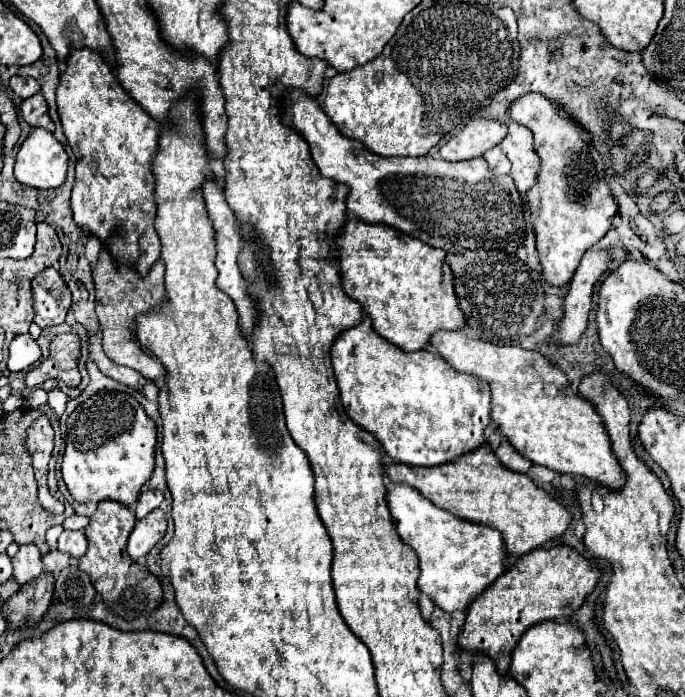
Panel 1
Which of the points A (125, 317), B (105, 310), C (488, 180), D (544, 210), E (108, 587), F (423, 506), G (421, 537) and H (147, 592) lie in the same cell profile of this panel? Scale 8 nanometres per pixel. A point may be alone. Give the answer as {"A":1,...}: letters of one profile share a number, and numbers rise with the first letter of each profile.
{"A":1,"B":1,"C":2,"D":3,"E":4,"F":5,"G":5,"H":4}

